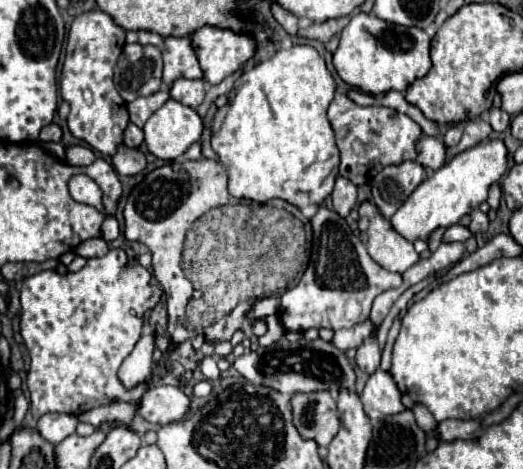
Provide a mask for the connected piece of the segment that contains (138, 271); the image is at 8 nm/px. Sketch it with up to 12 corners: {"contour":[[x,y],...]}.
{"contour":[[126,252],[24,280],[34,420],[136,402],[162,288]]}

